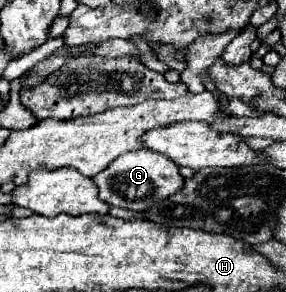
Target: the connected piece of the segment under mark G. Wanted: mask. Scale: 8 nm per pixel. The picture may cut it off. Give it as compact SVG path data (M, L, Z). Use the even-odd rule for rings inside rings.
M150 149L120 155L120 159L116 159L110 167L96 173L92 177L92 181L96 183L98 197L104 203L122 207L122 209L130 209L130 211L144 211L144 207L148 207L148 203L166 199L168 195L174 195L176 191L180 191L180 187L184 185L184 179L178 173L178 165L172 163L166 155L150 151Z

